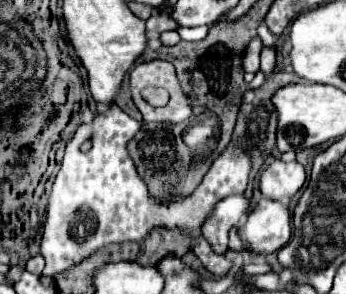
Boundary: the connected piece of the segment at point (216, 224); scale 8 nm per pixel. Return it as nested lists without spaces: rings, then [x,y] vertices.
[[[228,196],[220,200],[212,212],[212,216],[204,222],[202,232],[210,242],[214,252],[224,254],[228,250],[228,232],[232,226],[240,222],[240,218],[250,210],[250,198],[246,196]]]

